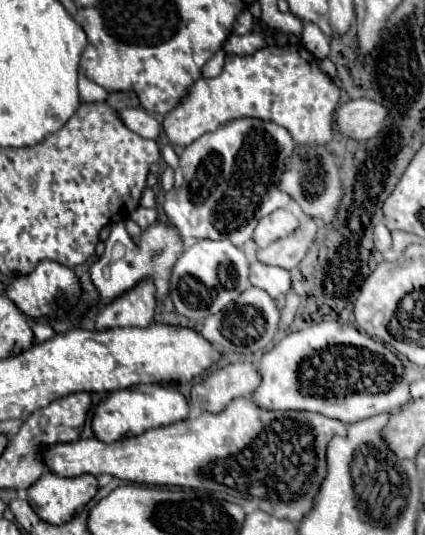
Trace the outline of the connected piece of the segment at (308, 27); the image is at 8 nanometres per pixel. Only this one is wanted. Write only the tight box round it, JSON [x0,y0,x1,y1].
[301,22,329,58]

